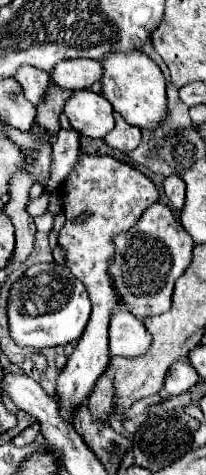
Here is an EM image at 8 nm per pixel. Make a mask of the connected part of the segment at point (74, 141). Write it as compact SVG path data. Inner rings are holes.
M73 128L61 130L57 138L53 140L53 164L51 164L51 178L43 184L45 188L57 188L65 176L71 174L75 164L79 162L81 156L81 144L79 144L79 132Z

